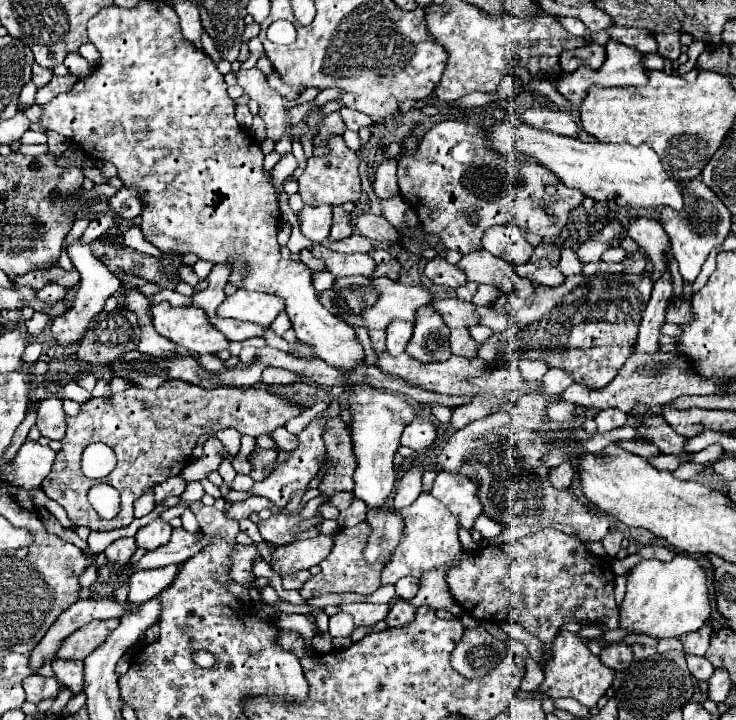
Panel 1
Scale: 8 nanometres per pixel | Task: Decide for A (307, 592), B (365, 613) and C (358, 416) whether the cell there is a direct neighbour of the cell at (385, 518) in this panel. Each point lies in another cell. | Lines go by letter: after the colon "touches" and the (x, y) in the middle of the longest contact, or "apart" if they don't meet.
A: touches (364, 547)
B: apart
C: touches (377, 509)

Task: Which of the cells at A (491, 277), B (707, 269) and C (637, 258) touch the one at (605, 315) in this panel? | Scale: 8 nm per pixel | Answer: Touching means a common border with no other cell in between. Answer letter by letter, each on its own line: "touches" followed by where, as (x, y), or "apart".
A: touches (521, 296)
B: apart
C: touches (635, 273)

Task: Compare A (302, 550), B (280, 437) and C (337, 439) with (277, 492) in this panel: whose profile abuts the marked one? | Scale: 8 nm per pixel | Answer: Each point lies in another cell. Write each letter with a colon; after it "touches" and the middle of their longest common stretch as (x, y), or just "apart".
A: apart
B: touches (296, 444)
C: touches (324, 440)

